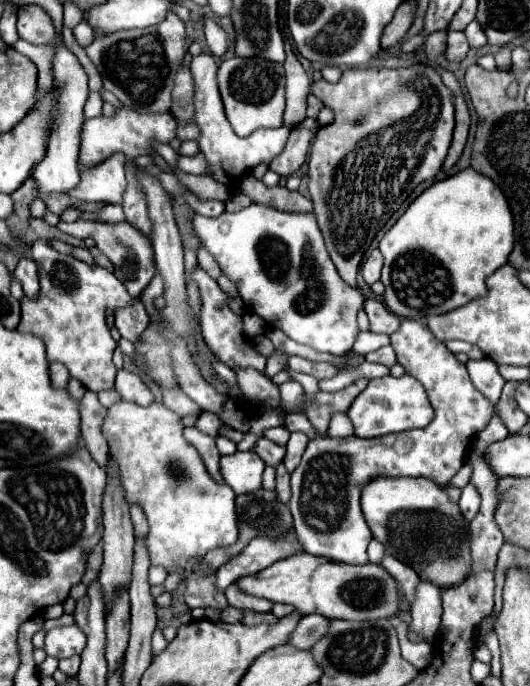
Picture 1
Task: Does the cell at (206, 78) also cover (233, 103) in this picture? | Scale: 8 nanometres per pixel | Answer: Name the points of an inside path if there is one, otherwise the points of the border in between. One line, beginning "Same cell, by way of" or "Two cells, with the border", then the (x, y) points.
Two cells, with the border (218, 61), (217, 86), (220, 90), (226, 119), (229, 121), (229, 126), (232, 126), (234, 133), (244, 138), (261, 128), (278, 128), (283, 126)

